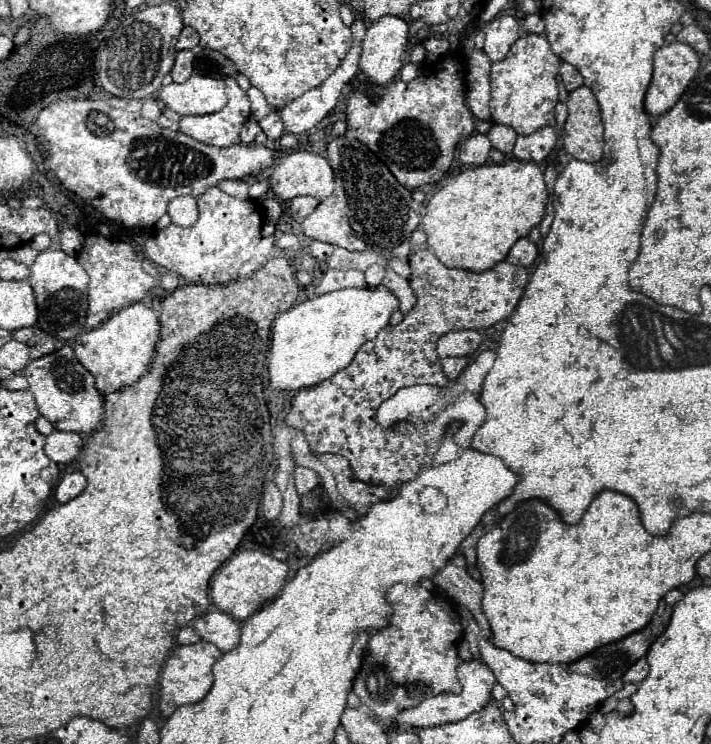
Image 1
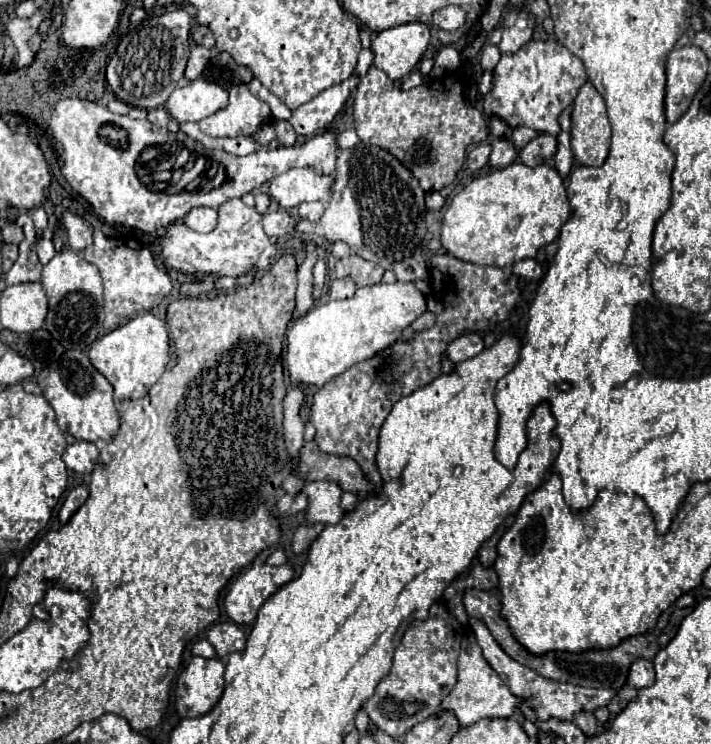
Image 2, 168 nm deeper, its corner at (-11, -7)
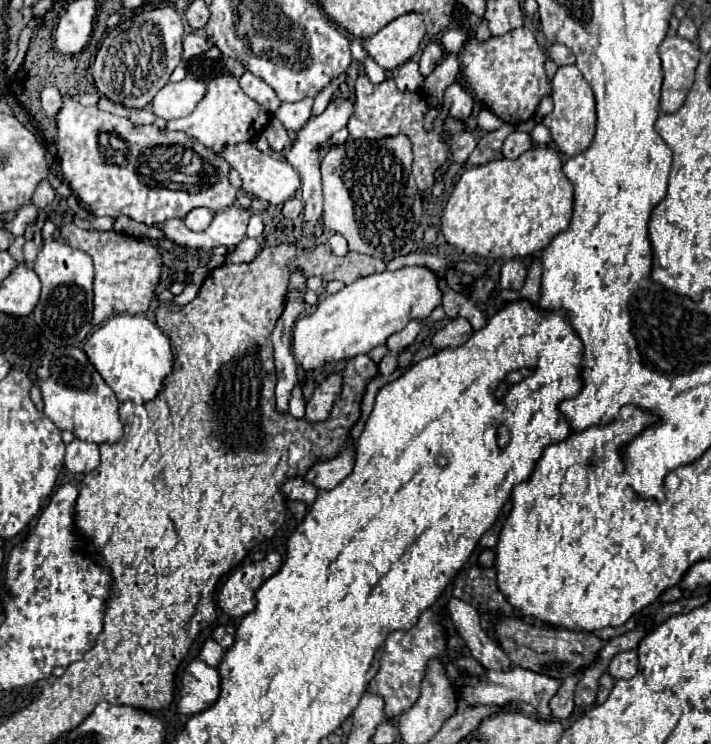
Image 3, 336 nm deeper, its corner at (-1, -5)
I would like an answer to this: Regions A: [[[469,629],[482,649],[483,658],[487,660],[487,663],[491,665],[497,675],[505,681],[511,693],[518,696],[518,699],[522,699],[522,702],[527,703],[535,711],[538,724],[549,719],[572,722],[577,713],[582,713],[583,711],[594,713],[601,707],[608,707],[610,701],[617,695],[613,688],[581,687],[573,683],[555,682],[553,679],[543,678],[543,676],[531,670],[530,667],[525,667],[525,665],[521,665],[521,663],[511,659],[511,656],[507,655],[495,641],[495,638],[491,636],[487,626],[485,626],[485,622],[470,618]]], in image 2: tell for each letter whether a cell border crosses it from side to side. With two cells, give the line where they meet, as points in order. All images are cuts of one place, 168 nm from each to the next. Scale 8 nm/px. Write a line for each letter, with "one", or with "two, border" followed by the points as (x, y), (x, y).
A: one

